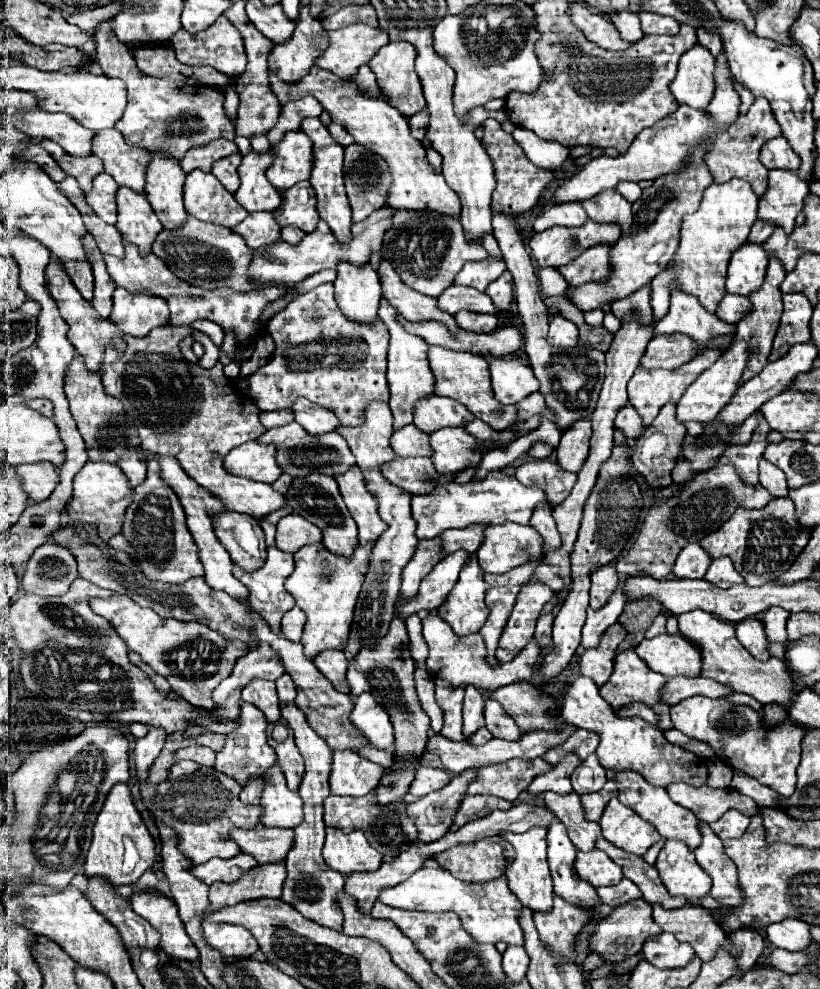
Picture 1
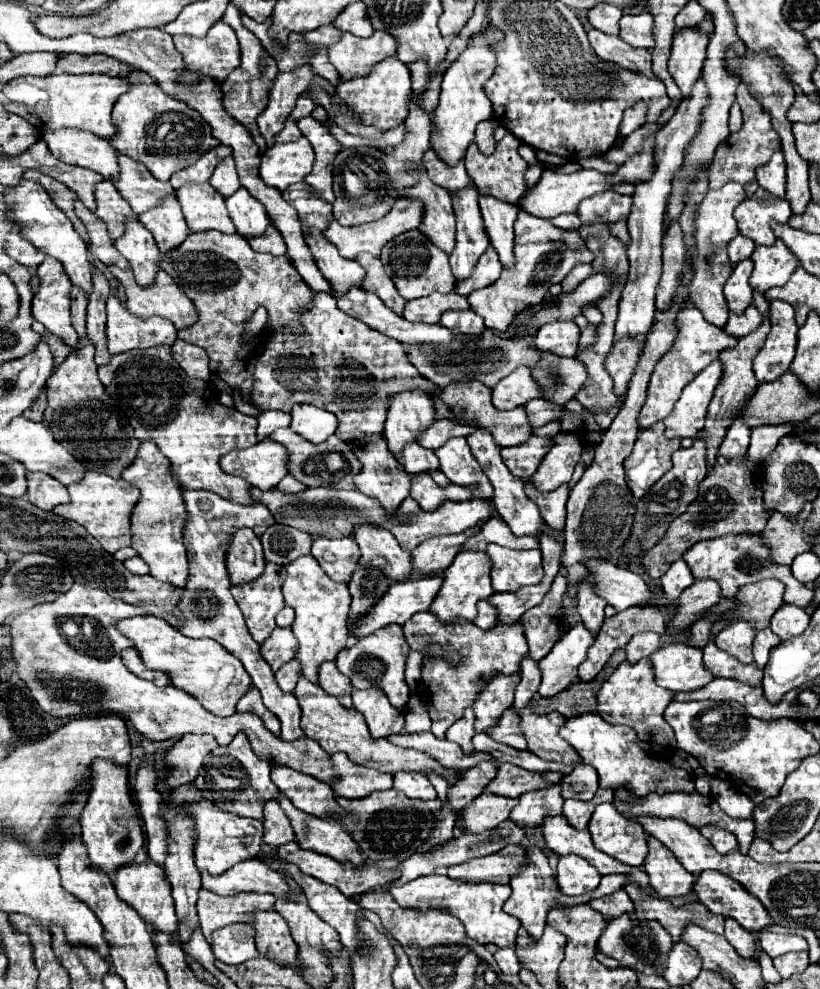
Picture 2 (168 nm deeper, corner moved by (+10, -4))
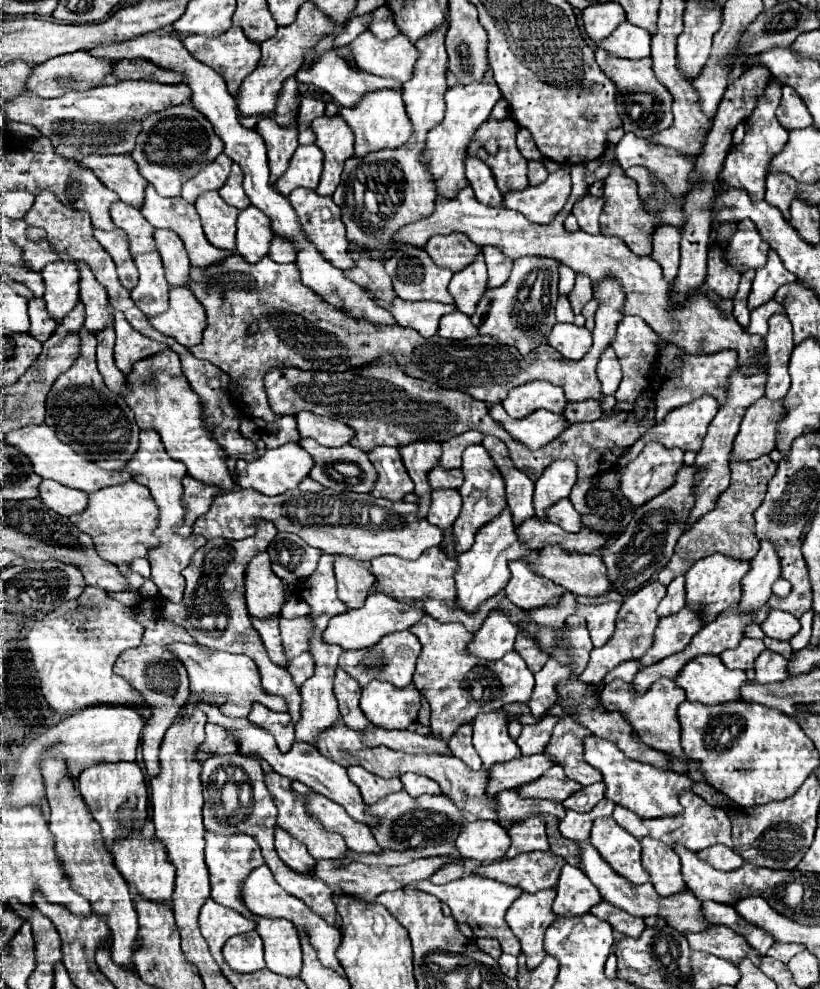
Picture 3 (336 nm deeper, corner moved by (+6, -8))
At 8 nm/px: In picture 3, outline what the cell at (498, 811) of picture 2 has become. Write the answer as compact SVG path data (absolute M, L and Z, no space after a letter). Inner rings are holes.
M515 788L497 794L497 814L499 814L499 820L501 820L503 828L509 828L515 818L523 818L523 816L531 816L531 814L541 814L541 812L553 814L559 820L565 818L565 808L563 808L561 802L521 798Z

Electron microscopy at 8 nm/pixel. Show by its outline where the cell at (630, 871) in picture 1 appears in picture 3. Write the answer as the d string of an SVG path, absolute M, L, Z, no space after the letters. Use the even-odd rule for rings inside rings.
M713 926L697 934L687 932L685 936L689 940L691 950L703 950L733 964L739 964L743 958L749 958L755 966L761 966L761 954L753 950L743 936L739 936L727 926Z

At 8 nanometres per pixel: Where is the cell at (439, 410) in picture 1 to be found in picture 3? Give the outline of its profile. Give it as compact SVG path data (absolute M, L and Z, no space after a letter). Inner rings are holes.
M477 430L463 432L461 436L455 436L447 442L443 442L443 456L441 456L441 466L443 468L461 468L461 454L469 444L481 444L483 434Z

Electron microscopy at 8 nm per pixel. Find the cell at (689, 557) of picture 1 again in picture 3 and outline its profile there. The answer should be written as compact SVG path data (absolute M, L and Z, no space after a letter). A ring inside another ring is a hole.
M679 576L667 586L667 594L659 602L657 614L659 614L659 618L671 616L671 614L677 614L683 606L685 606L685 578Z

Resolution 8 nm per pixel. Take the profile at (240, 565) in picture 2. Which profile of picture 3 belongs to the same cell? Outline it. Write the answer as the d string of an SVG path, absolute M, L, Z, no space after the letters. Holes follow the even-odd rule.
M267 552L257 554L247 566L245 598L251 616L279 616L285 600L285 584L273 574Z

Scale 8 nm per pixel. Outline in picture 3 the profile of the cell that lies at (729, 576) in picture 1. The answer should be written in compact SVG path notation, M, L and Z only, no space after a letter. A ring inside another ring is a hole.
M683 608L673 616L661 618L653 634L653 646L649 648L649 652L645 652L645 656L641 656L641 668L681 652L699 630L701 618L689 608Z

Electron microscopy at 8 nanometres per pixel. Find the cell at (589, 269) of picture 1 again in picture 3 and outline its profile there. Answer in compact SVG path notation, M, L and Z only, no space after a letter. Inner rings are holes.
M577 274L575 286L573 286L573 290L569 292L569 302L571 302L573 312L575 312L575 314L581 314L583 306L585 306L591 298L593 298L593 286L591 286L589 276Z

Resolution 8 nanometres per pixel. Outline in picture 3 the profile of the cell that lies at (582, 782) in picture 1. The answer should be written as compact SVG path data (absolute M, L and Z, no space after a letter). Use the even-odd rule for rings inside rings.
M599 782L599 784L585 786L581 792L569 796L563 802L563 806L569 810L575 810L575 812L589 812L599 800L603 800L603 796L605 796L605 784Z

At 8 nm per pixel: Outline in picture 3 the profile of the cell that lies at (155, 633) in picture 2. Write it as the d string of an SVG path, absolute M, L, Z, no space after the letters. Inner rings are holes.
M181 642L171 644L169 648L185 664L189 680L191 680L191 692L193 694L199 694L207 702L213 702L217 696L227 698L227 702L219 708L225 716L247 718L253 702L259 702L259 704L267 706L269 710L285 712L285 700L281 700L281 696L265 696L265 692L261 692L261 676L257 672L257 666L253 664L253 660L249 660L249 656L229 654L229 652L219 652L219 650L203 652L199 646L181 644Z

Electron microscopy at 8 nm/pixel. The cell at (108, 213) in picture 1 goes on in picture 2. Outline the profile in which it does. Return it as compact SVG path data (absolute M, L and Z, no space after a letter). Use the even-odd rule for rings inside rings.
M107 180L95 186L95 200L97 200L97 208L93 210L93 214L105 222L111 238L119 238L123 234L125 220L129 216L135 216L131 212L131 206L119 196L115 186Z

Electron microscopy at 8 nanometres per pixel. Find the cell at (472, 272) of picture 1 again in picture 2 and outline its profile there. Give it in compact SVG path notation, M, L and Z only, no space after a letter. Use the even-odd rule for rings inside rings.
M489 246L487 252L479 258L479 262L475 264L473 268L473 274L461 282L457 282L457 288L455 292L461 294L461 296L469 296L473 290L479 290L479 288L485 288L489 284L493 284L499 274L501 274L503 266L499 262L499 256L497 252L493 252L493 248Z

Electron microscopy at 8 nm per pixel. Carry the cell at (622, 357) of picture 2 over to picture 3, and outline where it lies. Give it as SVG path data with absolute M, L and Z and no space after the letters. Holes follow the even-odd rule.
M605 348L605 352L601 352L599 364L597 364L597 378L601 382L601 392L605 396L615 394L615 390L621 382L621 366L619 366L619 360L617 360L613 348Z

